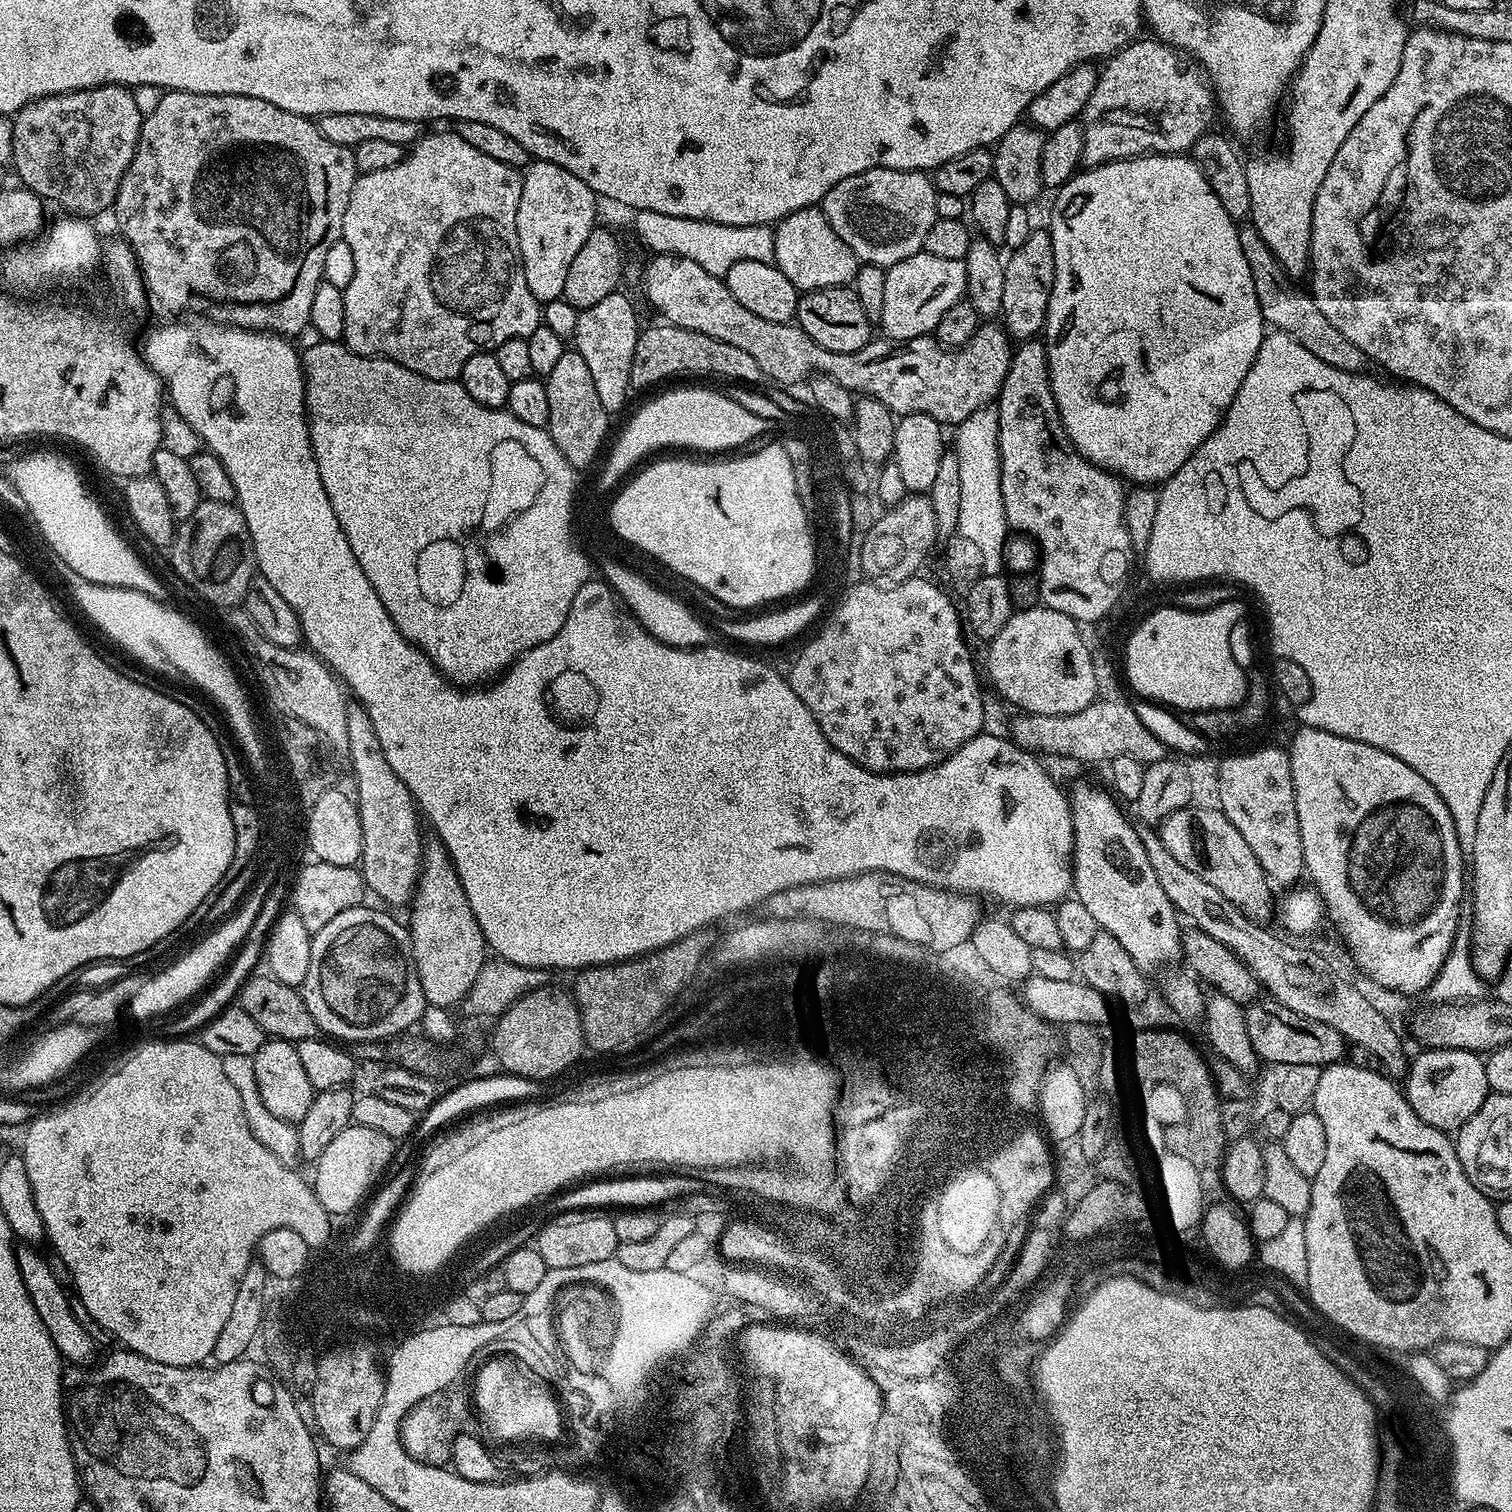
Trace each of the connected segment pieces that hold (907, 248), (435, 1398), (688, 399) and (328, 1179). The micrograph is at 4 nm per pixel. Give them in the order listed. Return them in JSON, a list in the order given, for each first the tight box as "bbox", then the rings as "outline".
[{"bbox":[822,168,938,270],"outline":[[[871,168],[854,178],[846,178],[838,182],[824,196],[822,207],[830,226],[834,226],[834,234],[850,246],[857,261],[876,264],[887,270],[902,258],[910,258],[918,254],[926,242],[926,234],[930,234],[930,226],[938,219],[936,214],[936,186],[923,172],[910,170],[894,170],[893,168]]]},{"bbox":[396,1367,486,1485],"outline":[[[469,1367],[460,1368],[456,1375],[448,1380],[447,1384],[440,1385],[435,1391],[424,1393],[415,1403],[408,1404],[400,1412],[399,1419],[396,1420],[396,1443],[400,1451],[413,1464],[418,1464],[421,1468],[429,1469],[431,1473],[443,1473],[452,1476],[452,1479],[463,1481],[464,1485],[473,1485],[473,1481],[464,1476],[458,1470],[456,1464],[456,1444],[460,1438],[468,1438],[476,1442],[482,1452],[486,1450],[486,1444],[480,1440],[478,1433],[481,1430],[474,1430],[470,1424],[471,1412],[464,1412],[464,1406],[473,1405],[473,1388],[475,1386],[476,1372]]]},{"bbox":[605,388,769,483],"outline":[[[680,388],[677,392],[668,392],[665,396],[652,398],[649,406],[637,417],[631,417],[628,424],[621,427],[623,439],[616,447],[615,455],[612,456],[611,463],[608,464],[605,480],[609,483],[616,480],[619,476],[622,480],[628,473],[633,471],[632,461],[640,463],[640,453],[645,449],[652,448],[653,445],[659,446],[661,450],[667,448],[701,448],[704,452],[716,452],[712,454],[720,454],[723,448],[736,448],[739,444],[748,444],[755,436],[760,436],[767,430],[769,421],[749,410],[744,410],[738,402],[731,400],[727,394],[721,392],[711,392],[708,388]]]},{"bbox":[314,1126,394,1214],"outline":[[[355,1126],[341,1130],[338,1138],[334,1138],[334,1142],[322,1150],[319,1160],[314,1164],[314,1187],[318,1202],[322,1202],[329,1214],[336,1208],[345,1208],[349,1214],[355,1213],[356,1207],[359,1209],[365,1203],[364,1195],[369,1191],[368,1196],[377,1187],[376,1179],[389,1171],[393,1151],[394,1142],[386,1138],[386,1134],[378,1134],[378,1130]]]}]

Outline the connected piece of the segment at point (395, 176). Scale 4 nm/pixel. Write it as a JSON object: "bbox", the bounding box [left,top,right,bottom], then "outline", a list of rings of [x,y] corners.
{"bbox":[342,130,542,380],"outline":[[[454,130],[431,132],[411,145],[410,154],[394,166],[357,175],[354,190],[350,190],[342,238],[346,246],[354,250],[354,278],[350,281],[350,286],[343,288],[346,330],[342,343],[359,356],[383,356],[384,359],[398,362],[406,366],[406,370],[414,370],[414,374],[422,374],[431,380],[456,380],[462,366],[466,366],[466,362],[469,358],[474,358],[474,354],[493,351],[502,346],[502,342],[510,342],[510,338],[526,338],[534,334],[534,330],[542,323],[542,304],[534,298],[534,294],[530,294],[530,286],[526,286],[526,274],[518,246],[516,215],[524,181],[521,169],[506,166],[506,162],[497,162],[487,154],[474,150],[474,146],[470,146],[470,142],[466,142],[466,138],[462,138]]]}

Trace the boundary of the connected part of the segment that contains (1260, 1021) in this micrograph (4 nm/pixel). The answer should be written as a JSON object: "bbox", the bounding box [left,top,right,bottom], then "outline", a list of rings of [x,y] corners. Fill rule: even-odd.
{"bbox":[1244,999,1346,1069],"outline":[[[1274,999],[1253,1000],[1247,1005],[1244,1016],[1250,1042],[1265,1065],[1309,1063],[1310,1066],[1321,1069],[1330,1064],[1341,1063],[1345,1059],[1346,1041],[1342,1034],[1338,1034],[1338,1030],[1334,1030],[1334,1026],[1326,1026],[1326,1022],[1314,1022],[1314,1018],[1302,1018],[1302,1014],[1286,1010],[1286,1006]]]}

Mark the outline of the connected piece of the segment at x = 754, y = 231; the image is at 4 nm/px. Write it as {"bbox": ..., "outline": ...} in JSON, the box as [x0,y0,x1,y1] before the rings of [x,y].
{"bbox":[636,209,774,277],"outline":[[[639,209],[636,216],[636,236],[658,256],[690,258],[702,266],[706,274],[724,277],[734,262],[774,261],[774,231],[767,224],[758,226],[726,226],[698,218],[674,218],[674,214],[658,214],[654,210]]]}

